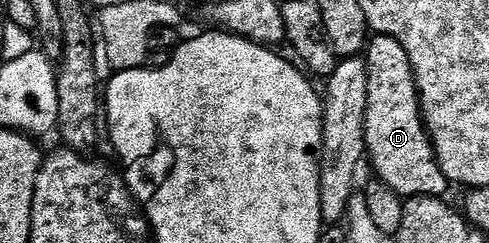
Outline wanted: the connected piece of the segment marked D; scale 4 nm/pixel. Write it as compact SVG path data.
M374 34L369 39L364 51L366 67L368 68L368 116L366 117L366 144L368 147L368 162L374 165L377 181L388 184L392 192L403 198L442 198L448 189L446 176L438 157L434 154L434 145L426 132L426 124L422 120L422 105L418 102L418 85L414 79L414 69L408 60L408 52L392 36Z

